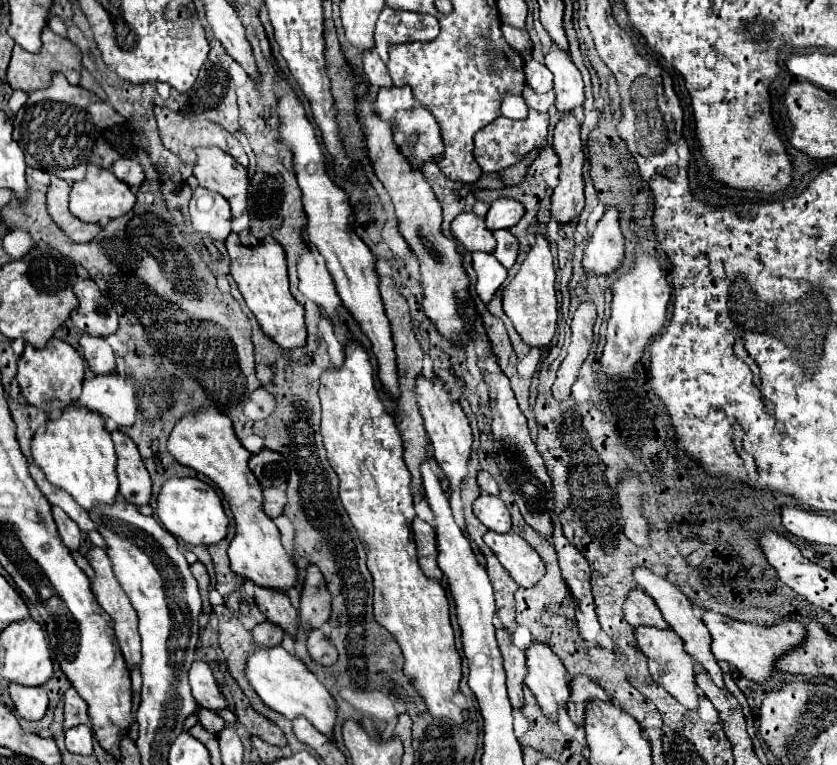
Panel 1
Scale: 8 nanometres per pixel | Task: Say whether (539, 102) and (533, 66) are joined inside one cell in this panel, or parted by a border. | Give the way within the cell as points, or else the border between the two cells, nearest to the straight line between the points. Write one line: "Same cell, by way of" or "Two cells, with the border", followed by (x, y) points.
Two cells, with the border (525, 84), (528, 84), (536, 93), (539, 94), (549, 93), (553, 90)

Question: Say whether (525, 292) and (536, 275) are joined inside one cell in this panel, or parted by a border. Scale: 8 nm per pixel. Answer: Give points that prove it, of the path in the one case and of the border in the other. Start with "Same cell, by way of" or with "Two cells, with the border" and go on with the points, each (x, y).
Same cell, by way of (534, 284)

